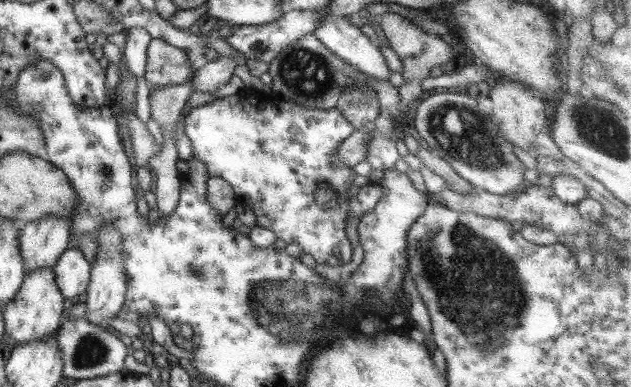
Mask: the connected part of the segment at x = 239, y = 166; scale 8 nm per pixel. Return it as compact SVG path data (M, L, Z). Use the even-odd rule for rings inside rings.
M236 93L234 95L216 98L214 101L205 105L190 108L183 120L184 135L188 137L191 143L190 157L198 158L201 163L205 164L209 177L221 177L221 179L224 179L224 181L231 186L236 201L239 204L248 206L250 211L252 211L257 227L271 230L278 240L282 240L286 244L298 244L298 246L302 248L302 253L312 256L312 259L314 259L316 264L339 266L350 261L352 247L350 246L345 233L347 222L345 221L345 218L347 217L348 205L351 198L348 191L350 191L350 188L352 187L352 178L355 175L355 172L352 168L347 168L345 165L341 165L341 163L335 163L335 165L331 164L334 162L334 153L336 153L338 143L343 139L346 139L346 137L352 133L353 127L346 119L344 119L344 117L342 117L342 113L340 113L337 108L330 108L328 110L307 108L302 106L302 104L284 100L278 101L278 107L272 107L272 109L270 109L270 107L266 105L266 109L258 109L258 107L250 105L246 97L238 97L238 94ZM322 183L326 183L335 192L337 205L332 210L319 209L319 206L314 202L313 190Z

